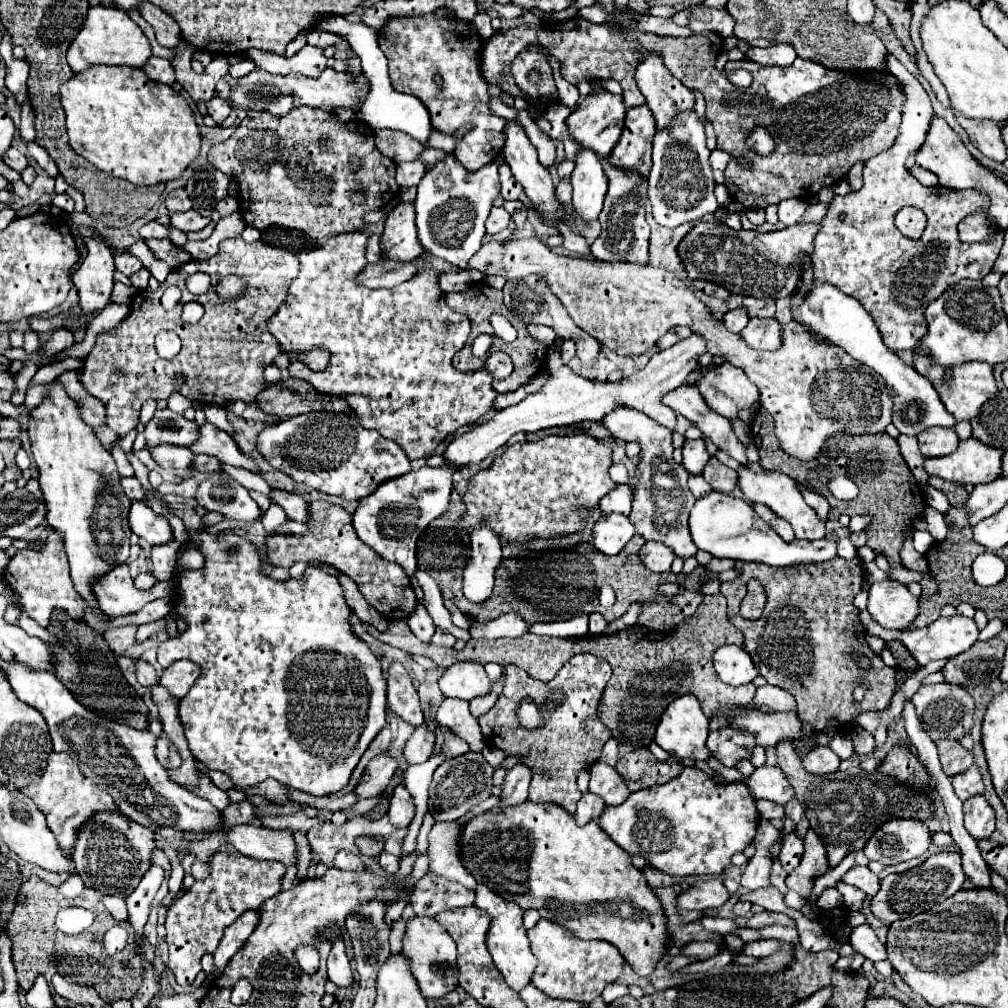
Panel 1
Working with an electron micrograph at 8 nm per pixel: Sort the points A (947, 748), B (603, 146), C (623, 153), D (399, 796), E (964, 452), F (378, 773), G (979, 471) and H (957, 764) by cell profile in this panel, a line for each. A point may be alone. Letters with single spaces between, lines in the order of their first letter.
A H
B
C
D
E G
F

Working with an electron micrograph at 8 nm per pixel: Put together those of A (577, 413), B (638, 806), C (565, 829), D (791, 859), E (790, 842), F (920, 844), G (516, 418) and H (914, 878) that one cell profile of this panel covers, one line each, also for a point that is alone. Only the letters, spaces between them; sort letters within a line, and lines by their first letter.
A G
B
C
D E
F
H

